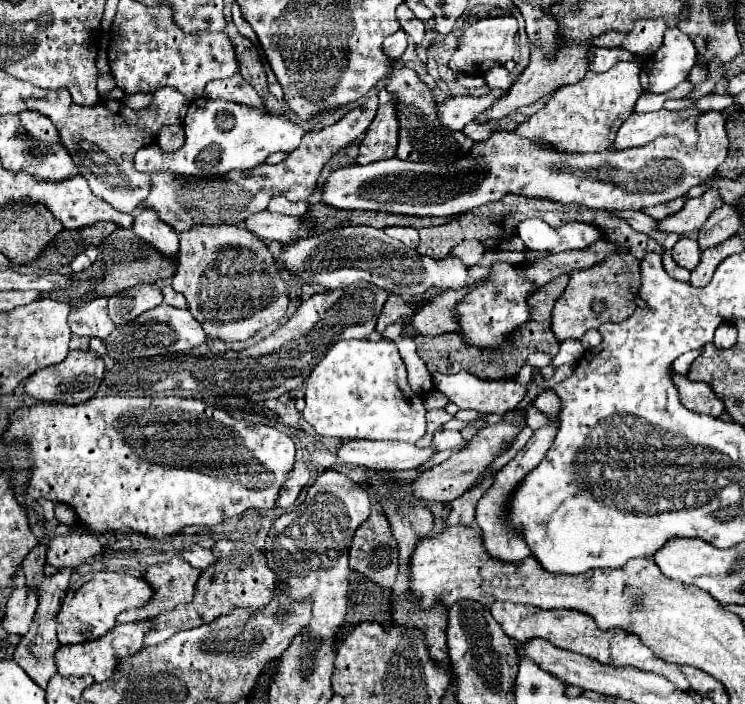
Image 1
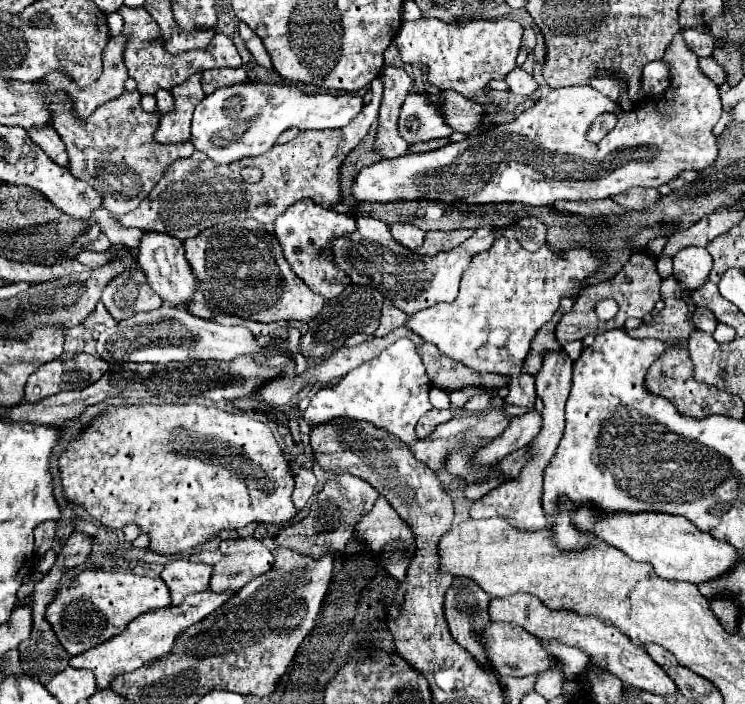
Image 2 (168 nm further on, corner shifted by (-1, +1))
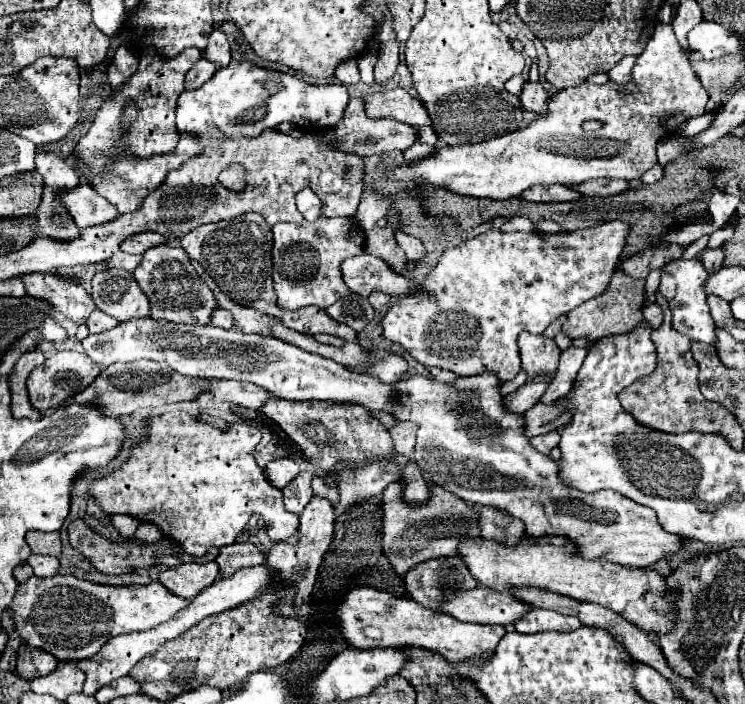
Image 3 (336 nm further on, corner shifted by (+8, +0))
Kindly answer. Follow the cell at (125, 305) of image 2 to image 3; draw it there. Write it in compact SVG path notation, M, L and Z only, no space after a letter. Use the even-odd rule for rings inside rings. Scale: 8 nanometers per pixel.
M121 268L101 270L93 276L91 286L91 298L101 312L117 320L149 316L149 300L131 272Z

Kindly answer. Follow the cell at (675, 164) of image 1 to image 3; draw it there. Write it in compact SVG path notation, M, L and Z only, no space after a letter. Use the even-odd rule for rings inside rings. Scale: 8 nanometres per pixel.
M659 24L647 42L643 54L635 60L633 80L627 86L619 86L615 82L607 82L603 86L597 84L581 84L575 88L561 90L553 94L547 102L547 112L537 116L527 128L509 132L505 136L481 142L481 144L461 144L461 146L445 146L437 148L433 156L421 158L417 162L407 162L401 166L393 166L387 170L393 182L427 182L433 188L443 188L459 196L471 198L491 198L491 200L509 200L521 198L525 190L535 184L551 186L551 184L579 184L593 178L623 178L637 180L649 168L657 164L657 144L667 138L673 130L679 132L681 124L689 118L705 114L709 94L697 80L685 50L681 48L673 26ZM585 120L601 120L603 128L597 132L585 132L581 124Z

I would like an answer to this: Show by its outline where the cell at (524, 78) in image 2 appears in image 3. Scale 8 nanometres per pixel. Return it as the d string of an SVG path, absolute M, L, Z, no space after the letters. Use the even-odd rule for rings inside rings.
M527 80L527 82L523 84L521 96L519 96L523 108L525 108L525 110L533 110L533 112L537 112L537 114L543 114L543 112L547 110L547 106L545 106L547 98L549 98L549 96L547 96L547 90L545 90L539 82L531 82L531 80Z

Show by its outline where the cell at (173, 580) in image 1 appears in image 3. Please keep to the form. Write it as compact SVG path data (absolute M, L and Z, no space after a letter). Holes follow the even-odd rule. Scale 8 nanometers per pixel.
M215 562L207 564L181 564L177 568L167 568L159 574L161 584L181 596L181 598L195 598L205 586L213 584L219 578L219 566Z

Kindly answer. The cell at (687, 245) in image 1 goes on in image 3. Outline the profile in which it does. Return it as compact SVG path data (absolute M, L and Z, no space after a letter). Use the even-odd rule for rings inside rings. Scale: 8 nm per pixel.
M679 258L679 260L671 260L669 264L661 266L661 284L659 290L661 294L669 300L671 306L671 314L673 314L673 324L677 330L681 330L681 334L689 336L691 340L697 342L705 342L705 344L715 344L715 322L709 314L709 306L705 302L705 282L707 282L709 274L705 272L703 264L699 258Z

